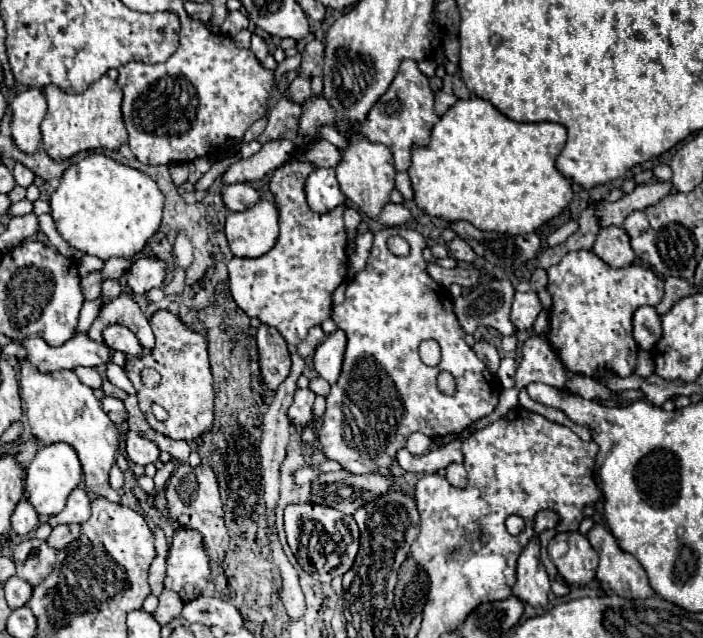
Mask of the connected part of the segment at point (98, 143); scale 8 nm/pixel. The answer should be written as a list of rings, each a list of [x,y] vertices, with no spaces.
[[[102,76],[98,82],[94,82],[84,94],[68,94],[50,84],[44,88],[44,96],[48,100],[48,114],[42,122],[42,142],[46,154],[54,162],[62,162],[78,152],[96,148],[118,152],[118,148],[128,142],[128,132],[120,112],[122,90],[108,76]]]

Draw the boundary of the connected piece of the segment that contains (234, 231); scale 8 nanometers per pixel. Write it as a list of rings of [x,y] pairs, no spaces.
[[[260,200],[246,212],[230,212],[226,218],[230,250],[240,258],[258,258],[270,252],[278,240],[278,210],[272,202]]]

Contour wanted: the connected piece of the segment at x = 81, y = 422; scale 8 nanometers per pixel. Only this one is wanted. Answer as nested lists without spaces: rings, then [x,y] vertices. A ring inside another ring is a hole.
[[[12,342],[1,350],[4,356],[16,356],[22,368],[20,388],[22,402],[26,408],[26,420],[30,424],[32,436],[42,444],[66,442],[70,444],[82,464],[82,476],[86,490],[96,494],[98,498],[106,498],[110,502],[120,502],[121,496],[108,482],[108,472],[116,464],[116,452],[120,446],[120,432],[116,424],[104,414],[100,400],[94,398],[92,388],[84,386],[72,370],[60,370],[42,374],[28,362],[26,352],[18,342]]]

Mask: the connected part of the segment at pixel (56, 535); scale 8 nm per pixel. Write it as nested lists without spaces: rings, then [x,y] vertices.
[[[70,524],[70,526],[56,526],[52,528],[52,534],[48,536],[48,546],[54,550],[64,550],[70,542],[74,542],[80,534],[80,526],[78,524]]]

